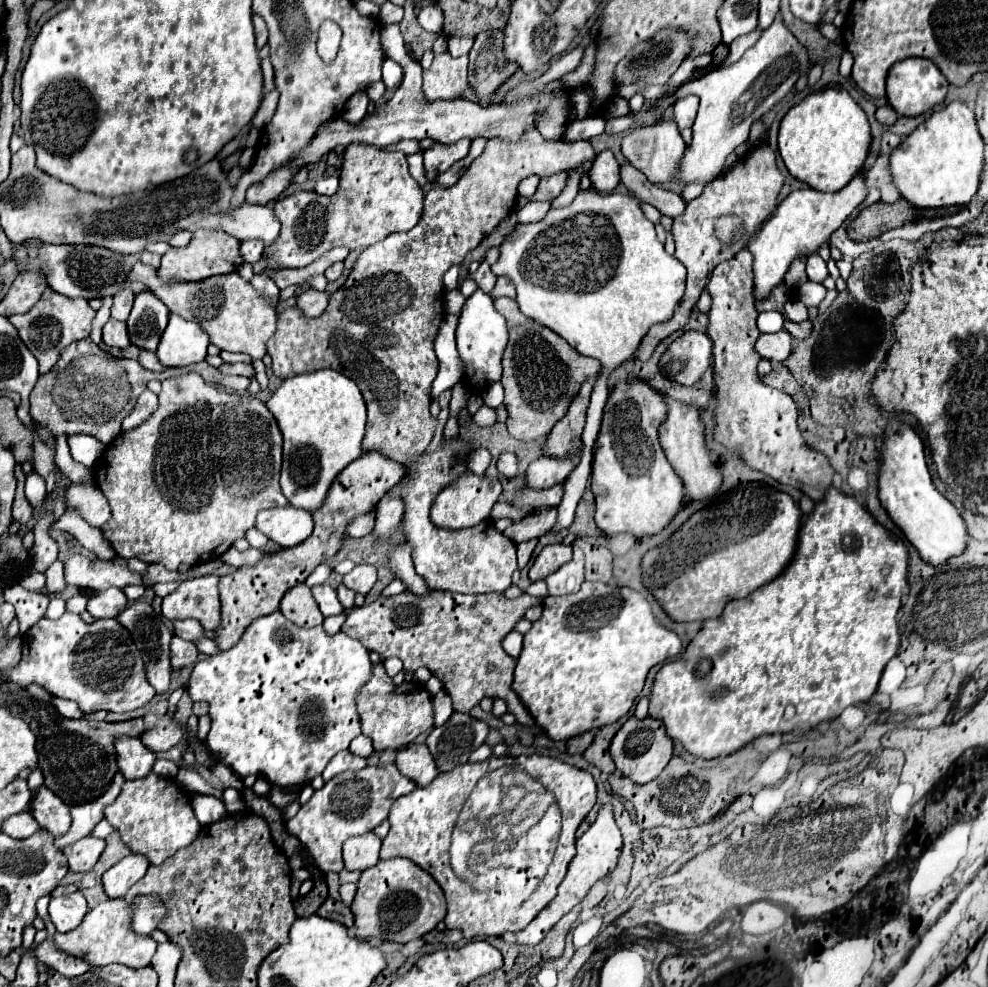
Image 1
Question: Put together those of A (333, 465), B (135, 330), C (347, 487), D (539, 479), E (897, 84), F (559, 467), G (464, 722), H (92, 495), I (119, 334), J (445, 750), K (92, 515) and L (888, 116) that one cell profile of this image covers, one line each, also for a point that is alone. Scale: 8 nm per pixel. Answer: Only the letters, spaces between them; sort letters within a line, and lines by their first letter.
A
B
C
D F
E
G J
H K
I
L

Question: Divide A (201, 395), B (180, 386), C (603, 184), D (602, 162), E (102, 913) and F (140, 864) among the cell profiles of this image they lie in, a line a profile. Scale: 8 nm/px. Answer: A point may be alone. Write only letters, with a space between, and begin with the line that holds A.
A B
C D
E
F

